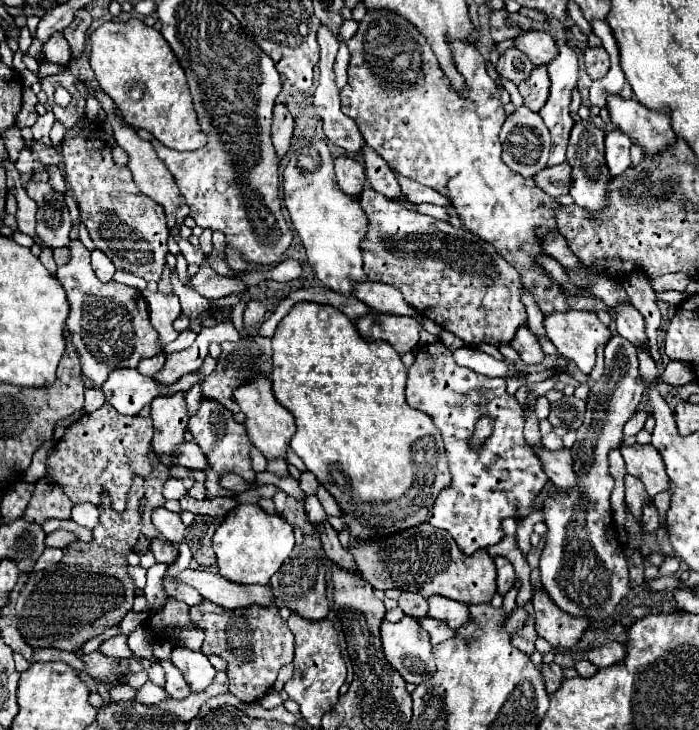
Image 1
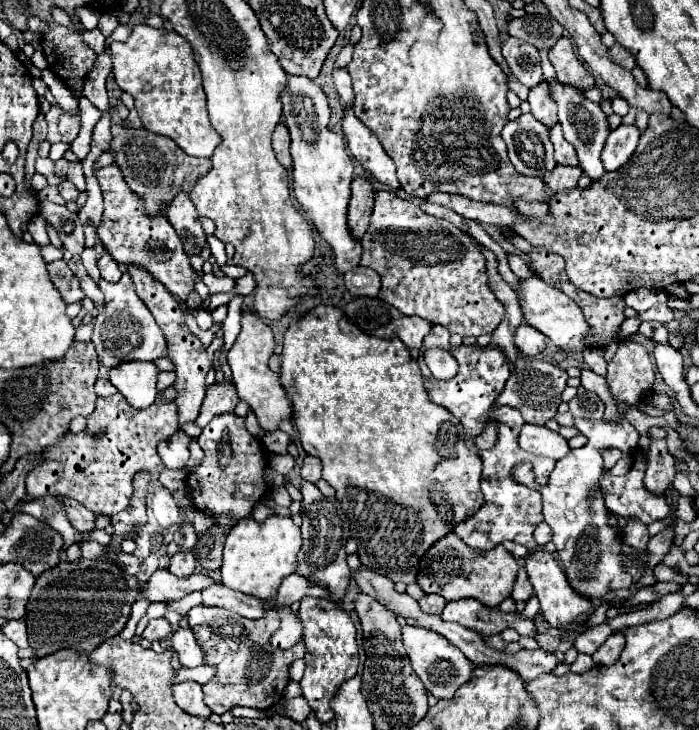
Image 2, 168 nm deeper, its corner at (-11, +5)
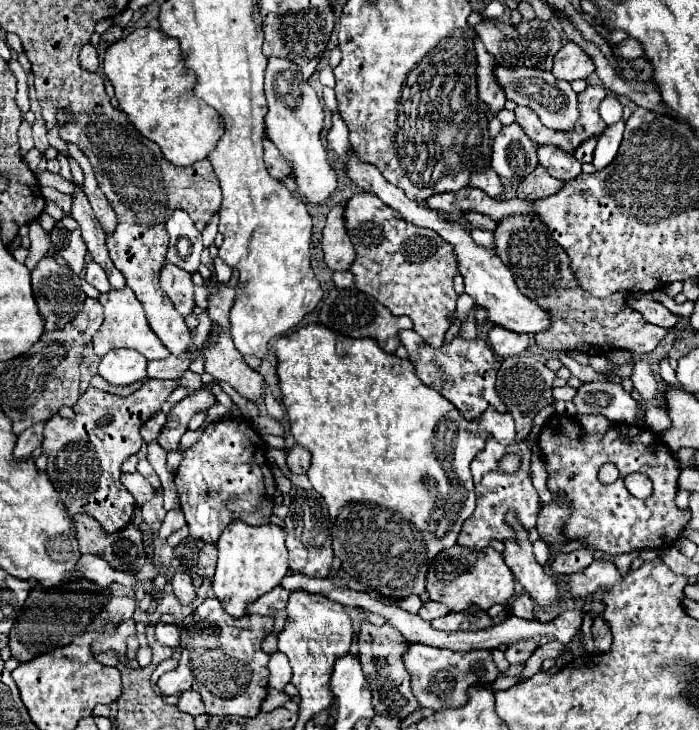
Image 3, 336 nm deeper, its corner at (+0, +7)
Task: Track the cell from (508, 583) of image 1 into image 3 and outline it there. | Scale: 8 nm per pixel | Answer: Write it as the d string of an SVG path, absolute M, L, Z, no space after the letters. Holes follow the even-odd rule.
M525 592L525 594L521 594L519 598L511 598L511 612L515 614L515 616L519 616L519 618L525 618L525 620L535 620L535 606L533 606L533 600L531 600L531 596Z

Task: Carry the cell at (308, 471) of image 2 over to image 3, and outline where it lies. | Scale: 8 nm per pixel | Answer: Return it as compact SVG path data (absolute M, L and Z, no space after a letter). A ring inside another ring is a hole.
M295 444L289 452L287 452L287 466L293 474L305 474L311 466L311 454L309 450L305 450L303 446Z

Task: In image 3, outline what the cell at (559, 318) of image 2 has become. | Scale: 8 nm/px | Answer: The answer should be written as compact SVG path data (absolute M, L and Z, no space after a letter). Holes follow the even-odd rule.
M349 150L349 170L347 172L349 172L351 180L359 188L363 188L365 192L371 192L377 198L381 198L387 206L397 210L403 216L403 220L409 220L411 224L415 224L419 228L429 228L433 232L439 232L439 236L453 246L455 256L457 256L457 264L459 264L459 272L465 278L465 292L475 300L477 306L487 310L487 320L489 322L493 322L495 326L507 328L511 332L517 332L517 334L521 334L521 332L535 334L535 332L543 332L543 330L549 328L549 324L551 324L549 322L549 314L543 308L539 308L533 300L525 298L519 292L519 288L515 286L515 280L513 280L513 274L509 272L509 268L499 260L499 256L493 250L475 244L471 234L469 234L469 230L465 226L457 224L455 220L447 218L445 214L433 212L431 208L421 206L421 204L409 200L401 188L389 184L373 164L361 162L353 150Z

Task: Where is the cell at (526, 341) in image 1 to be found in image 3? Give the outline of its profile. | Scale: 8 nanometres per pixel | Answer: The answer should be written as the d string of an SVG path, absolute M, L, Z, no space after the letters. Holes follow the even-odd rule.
M491 328L487 332L487 340L497 356L517 356L529 346L529 336L513 334L505 328Z

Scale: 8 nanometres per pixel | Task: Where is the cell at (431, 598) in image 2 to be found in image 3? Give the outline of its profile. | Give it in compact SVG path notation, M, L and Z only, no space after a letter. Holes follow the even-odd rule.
M427 602L419 610L419 616L423 620L427 620L427 622L431 622L431 620L435 620L439 616L445 616L445 614L449 614L449 608L445 608L445 604L439 604L439 602Z

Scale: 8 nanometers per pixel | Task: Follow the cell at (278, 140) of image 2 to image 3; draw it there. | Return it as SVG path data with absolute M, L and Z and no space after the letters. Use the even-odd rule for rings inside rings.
M265 138L263 140L263 148L265 148L267 172L277 180L287 178L291 174L291 168L289 168L289 164L285 164L285 158L281 156L281 152L277 152L277 146L269 138Z

